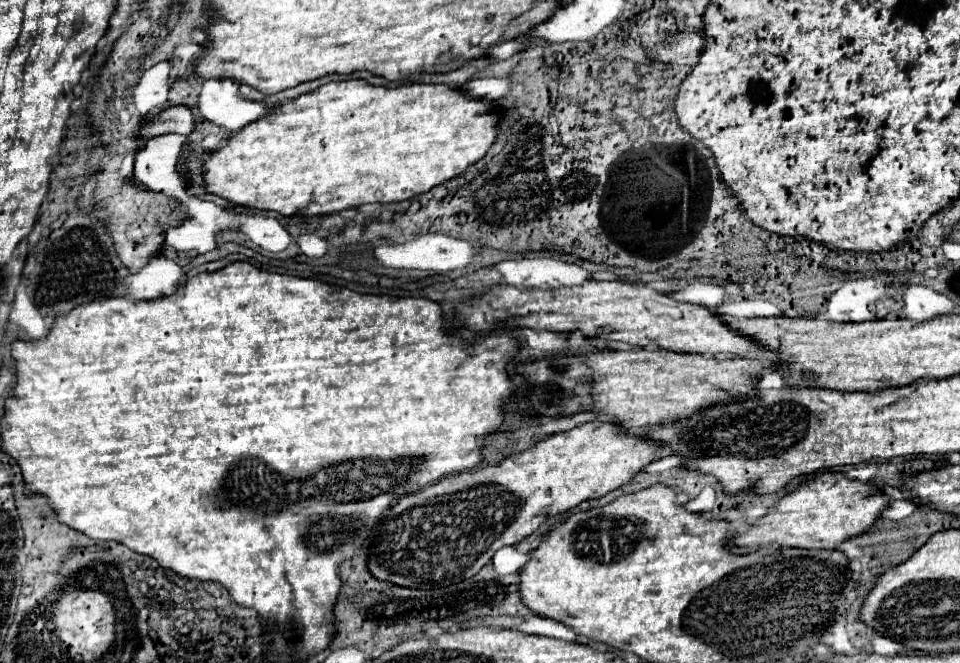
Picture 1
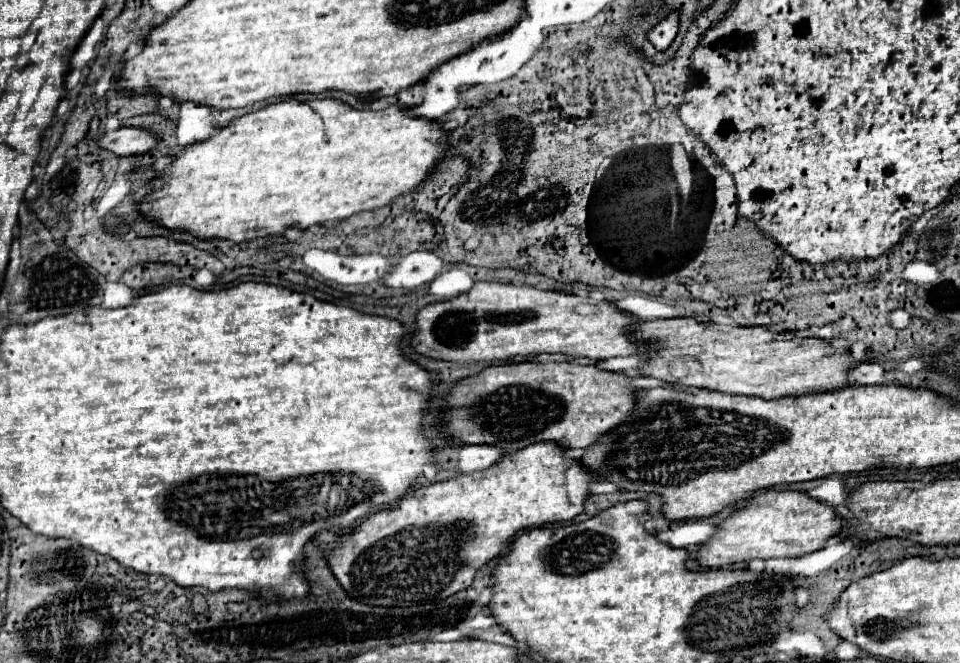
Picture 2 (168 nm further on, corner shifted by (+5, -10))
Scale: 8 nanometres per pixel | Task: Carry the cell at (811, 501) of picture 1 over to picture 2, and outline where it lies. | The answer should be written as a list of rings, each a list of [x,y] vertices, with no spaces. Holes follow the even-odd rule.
[[[762,491],[746,501],[730,519],[720,525],[720,531],[710,537],[700,553],[698,563],[702,567],[726,567],[732,563],[748,563],[756,557],[802,557],[818,551],[824,543],[838,535],[842,529],[842,517],[832,505],[826,505],[804,491]]]

